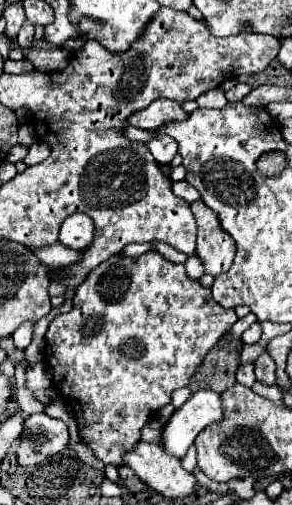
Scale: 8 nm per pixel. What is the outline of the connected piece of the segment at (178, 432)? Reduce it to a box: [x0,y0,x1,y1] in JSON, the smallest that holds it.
[161,390,225,458]

